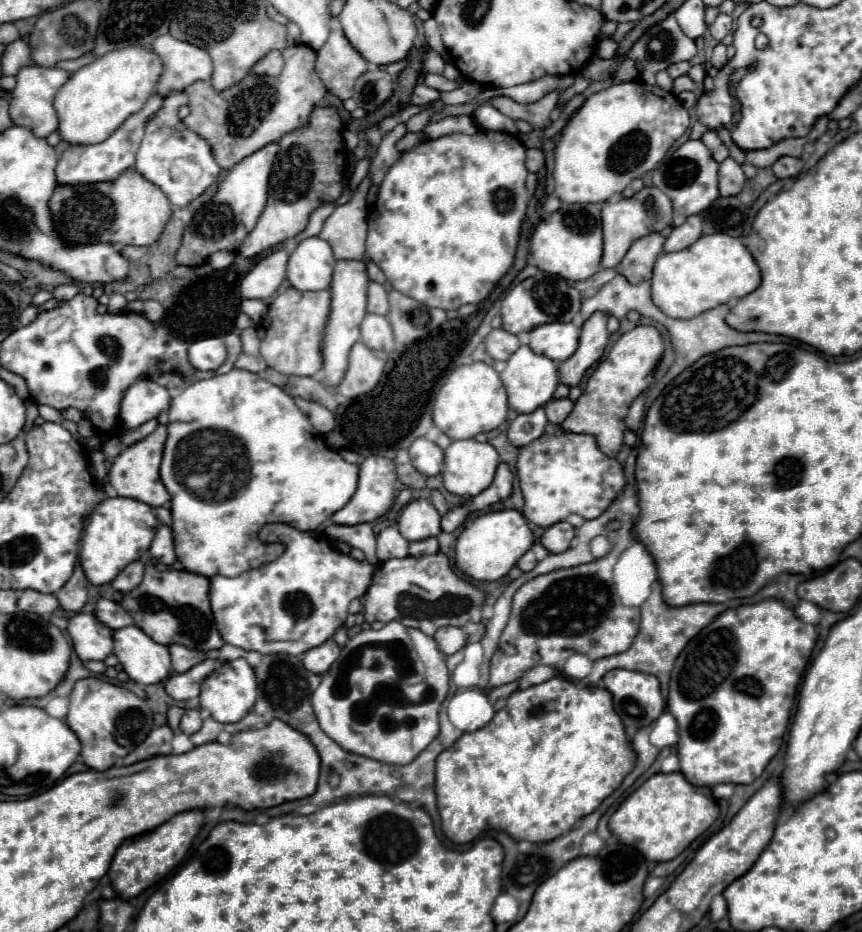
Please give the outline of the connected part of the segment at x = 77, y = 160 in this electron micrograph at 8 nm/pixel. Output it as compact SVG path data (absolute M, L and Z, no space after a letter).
M151 95L149 101L143 105L143 109L139 109L137 113L133 113L109 139L105 139L103 143L97 145L71 145L59 159L57 163L57 181L59 183L69 183L69 185L77 185L77 183L99 183L99 181L113 181L117 179L125 169L133 167L135 163L135 155L139 149L139 143L143 139L145 133L145 125L149 121L149 117L159 109L159 95Z

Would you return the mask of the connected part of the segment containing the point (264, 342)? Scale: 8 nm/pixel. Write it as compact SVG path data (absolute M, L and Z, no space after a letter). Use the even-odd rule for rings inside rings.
M293 287L277 295L267 317L257 327L261 339L261 355L265 363L287 375L315 375L321 369L321 335L329 317L329 291L303 293Z

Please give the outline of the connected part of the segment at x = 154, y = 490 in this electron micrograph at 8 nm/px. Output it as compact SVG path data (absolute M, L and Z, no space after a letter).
M159 425L149 437L129 445L125 451L121 451L117 455L117 459L113 461L113 465L109 469L109 483L113 485L117 495L137 499L151 507L161 507L161 505L169 503L169 493L159 479L159 463L161 463L165 439L167 439L167 427Z

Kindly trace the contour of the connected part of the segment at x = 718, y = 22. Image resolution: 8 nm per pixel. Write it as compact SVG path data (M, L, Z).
M719 13L719 17L715 19L715 23L709 25L709 31L711 31L711 35L713 35L717 41L721 41L721 39L731 31L731 25L733 25L731 17Z

